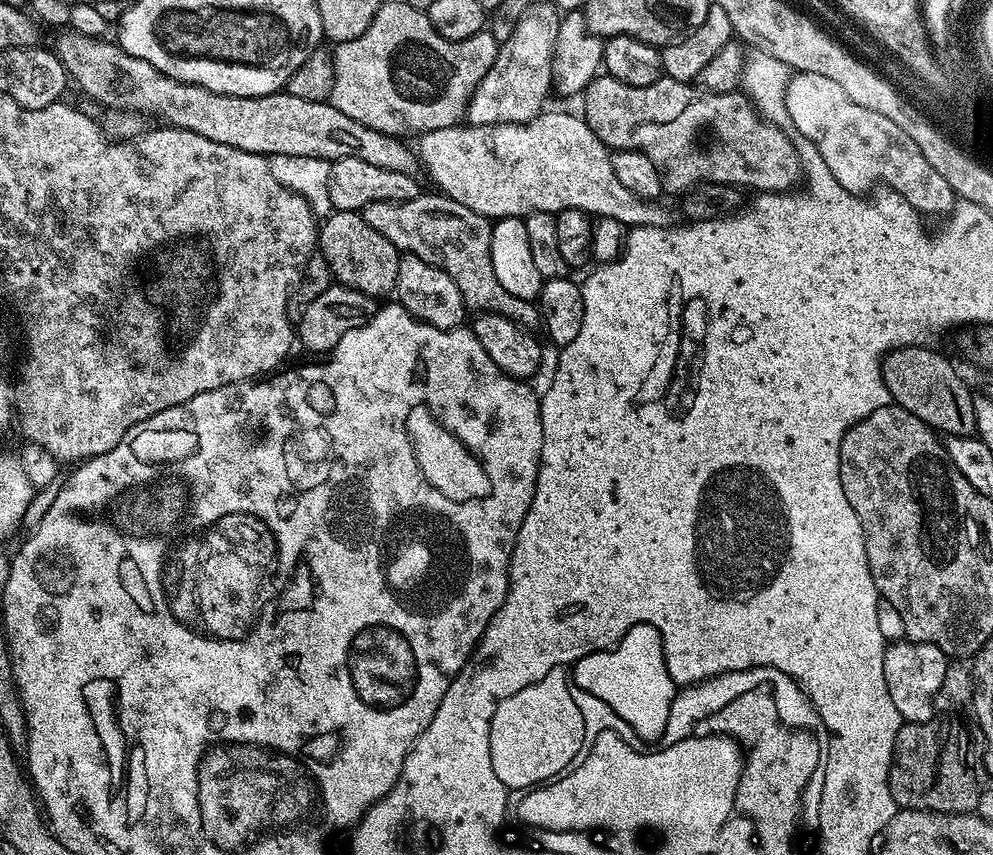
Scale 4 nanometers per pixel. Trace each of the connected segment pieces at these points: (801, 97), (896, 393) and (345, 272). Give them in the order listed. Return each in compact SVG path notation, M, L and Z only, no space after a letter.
M796 72L788 81L784 101L788 111L787 119L792 120L793 126L816 147L816 152L820 155L819 163L830 170L832 177L847 192L868 194L875 184L885 184L888 187L885 189L891 190L895 195L903 196L908 205L925 217L944 215L947 217L955 209L958 197L947 185L945 178L926 162L925 155L914 140L901 127L890 122L889 118L858 106L857 102L852 102L849 94L846 94L837 83L819 74Z
M922 344L904 345L888 352L881 360L881 368L889 399L908 413L914 414L933 431L947 436L971 436L976 432L975 395L972 396L959 372L944 355L922 347Z
M338 212L325 219L318 228L318 252L326 258L333 277L348 288L373 298L393 291L398 278L398 262L402 255L378 230L364 221L360 212Z

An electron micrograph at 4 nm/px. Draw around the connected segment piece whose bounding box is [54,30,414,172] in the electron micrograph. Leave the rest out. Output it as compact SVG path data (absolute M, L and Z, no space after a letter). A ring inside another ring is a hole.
M73 30L61 31L56 40L54 53L64 63L64 70L69 81L77 84L96 104L105 104L108 108L117 108L120 112L141 112L144 116L153 116L156 122L182 130L190 130L194 134L202 134L202 138L210 138L210 142L222 142L226 146L234 146L234 150L246 150L259 156L269 158L276 155L308 155L317 156L329 161L342 158L362 158L362 162L370 162L373 166L382 166L382 170L398 170L407 172L414 164L413 153L402 145L395 136L388 136L373 128L362 126L362 122L354 122L342 110L338 110L331 102L306 102L302 98L294 98L287 90L270 93L262 97L234 97L230 94L215 92L203 88L200 84L184 84L176 81L162 70L150 66L150 62L142 62L142 58L134 58L126 54L119 43L112 44L108 38L96 39Z

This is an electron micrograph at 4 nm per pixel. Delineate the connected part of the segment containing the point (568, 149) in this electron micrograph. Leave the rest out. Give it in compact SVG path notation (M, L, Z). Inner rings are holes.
M545 110L528 124L485 124L457 126L433 132L419 133L414 146L415 155L424 163L428 176L439 191L462 206L470 206L478 214L489 218L502 216L528 216L531 212L558 213L562 210L582 210L593 217L614 218L629 229L671 229L672 212L659 199L643 200L638 194L626 190L614 175L612 152L590 130L579 115Z

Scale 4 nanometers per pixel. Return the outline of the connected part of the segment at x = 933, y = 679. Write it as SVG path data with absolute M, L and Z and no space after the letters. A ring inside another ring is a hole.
M892 642L884 649L884 669L886 670L886 690L890 690L890 698L894 702L894 707L897 708L901 721L909 724L924 724L928 720L933 719L937 715L938 709L936 707L936 695L942 686L942 680L946 678L946 670L948 669L950 660L944 655L944 651L933 644L913 644L911 642Z

